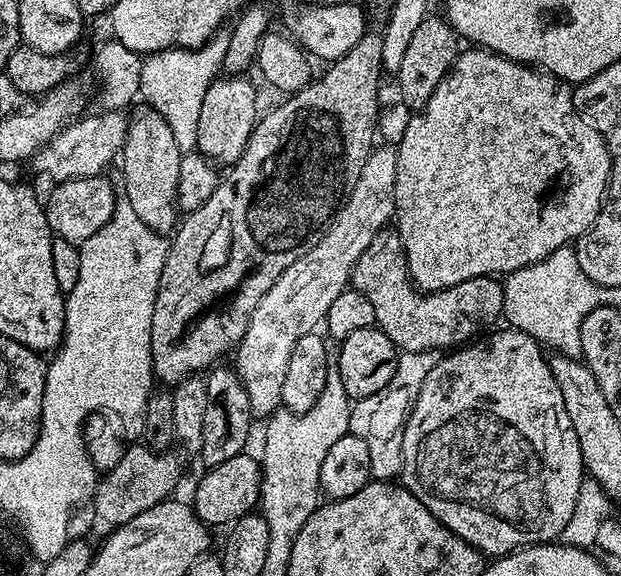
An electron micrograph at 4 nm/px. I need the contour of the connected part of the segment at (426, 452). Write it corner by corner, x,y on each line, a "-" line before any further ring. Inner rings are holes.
513,328
505,329
498,331
497,334
489,333
484,336
489,336
489,338
481,337
463,348
456,348
445,353
437,361
430,376
426,376
426,380
422,384
422,392
412,406
407,424
404,425
404,474
412,485
412,494
418,496
418,500
422,500
422,504
426,504
426,508
430,508
430,512
434,512
434,516
442,525
450,528
471,546
475,546
484,556
503,556
526,546
555,543
563,535
567,521
574,514
574,504
578,500
580,483
586,477
578,438
575,436
574,427
567,415
558,382
551,372
549,359
546,354
543,354
545,351
541,344
526,332

